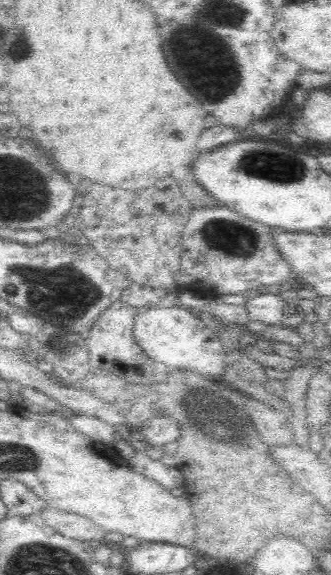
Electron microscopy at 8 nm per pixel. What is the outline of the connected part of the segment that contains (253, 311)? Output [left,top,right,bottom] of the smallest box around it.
[244,290,287,326]

